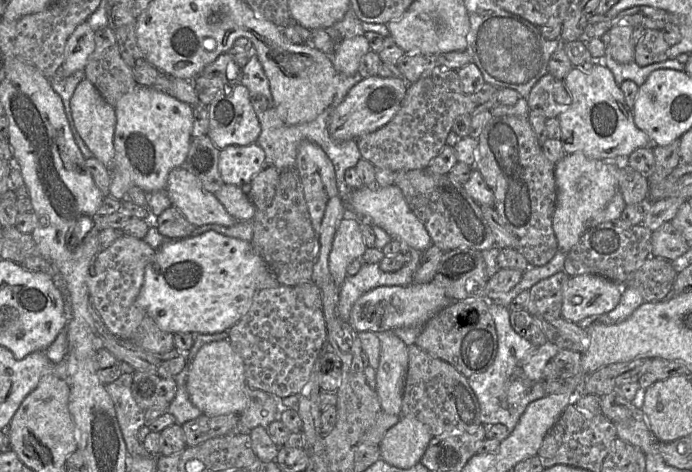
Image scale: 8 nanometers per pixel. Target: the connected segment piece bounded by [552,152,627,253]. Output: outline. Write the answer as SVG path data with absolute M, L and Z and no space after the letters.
M579 152L566 154L555 163L556 205L552 227L558 251L568 253L578 243L588 227L588 221L600 212L619 190L624 167L627 166L623 159L589 159Z

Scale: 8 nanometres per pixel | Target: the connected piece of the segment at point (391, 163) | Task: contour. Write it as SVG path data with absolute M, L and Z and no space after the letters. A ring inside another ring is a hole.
M435 66L429 75L408 84L397 113L386 125L355 140L362 159L372 163L375 168L391 171L425 169L446 145L446 138L459 115L473 115L501 105L497 102L497 90L485 83L480 91L467 94L461 88L456 71Z

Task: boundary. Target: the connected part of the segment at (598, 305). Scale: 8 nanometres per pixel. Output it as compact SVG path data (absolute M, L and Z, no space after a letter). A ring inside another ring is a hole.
M594 274L569 277L562 291L561 317L576 324L593 322L597 316L613 310L619 303L623 285Z

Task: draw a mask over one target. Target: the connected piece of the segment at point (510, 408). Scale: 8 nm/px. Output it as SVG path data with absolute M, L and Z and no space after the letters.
M489 301L489 311L497 332L497 355L486 371L473 374L467 379L480 405L481 424L501 423L511 432L527 406L547 395L544 389L543 370L547 362L561 349L550 341L540 346L533 345L516 333L510 324L508 307Z

